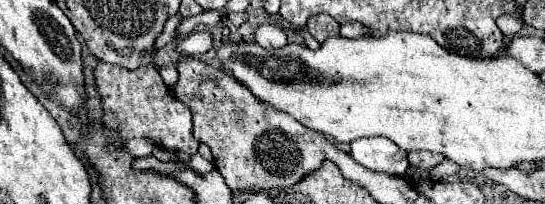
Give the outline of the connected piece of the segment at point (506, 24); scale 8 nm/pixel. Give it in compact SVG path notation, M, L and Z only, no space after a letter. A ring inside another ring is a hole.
M501 16L501 18L497 20L497 26L501 28L501 32L503 32L503 36L505 36L505 38L515 36L515 34L523 28L521 20L519 20L519 18L515 18L515 16Z

